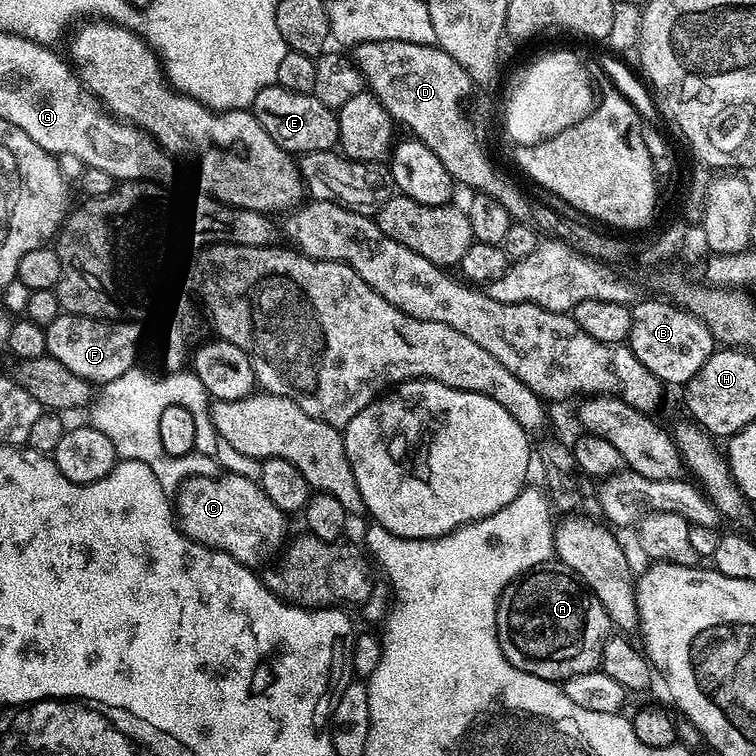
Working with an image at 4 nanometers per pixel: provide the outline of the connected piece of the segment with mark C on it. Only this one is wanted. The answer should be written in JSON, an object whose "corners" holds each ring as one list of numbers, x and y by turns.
{"corners":[[220,474,215,478,196,477,181,487,181,494,180,508,178,504,178,527,191,540,196,540,208,548,217,548,220,552,226,552,235,560,249,566,266,563,276,551,275,556,285,547,284,535,288,532,288,520,283,512,285,509,265,492,256,480,231,474]]}

